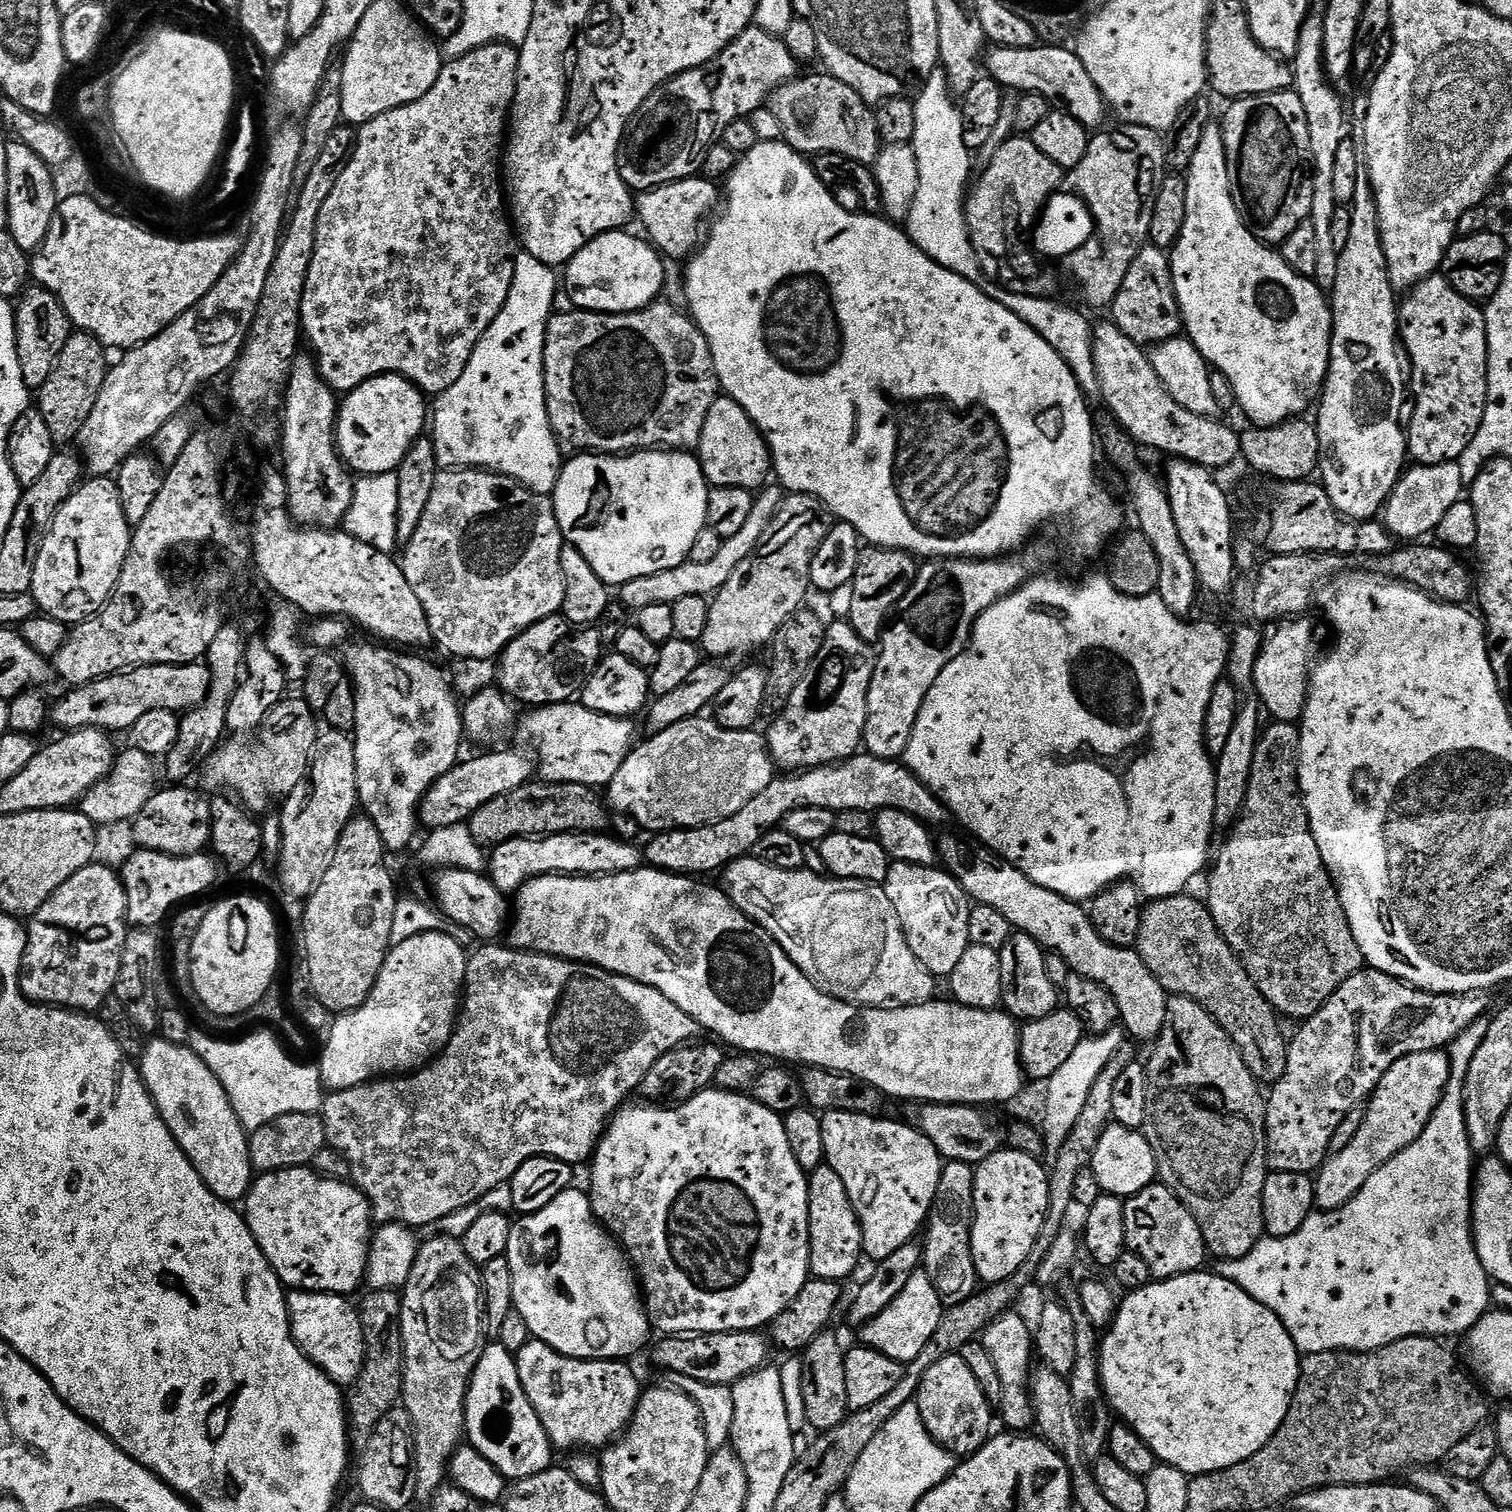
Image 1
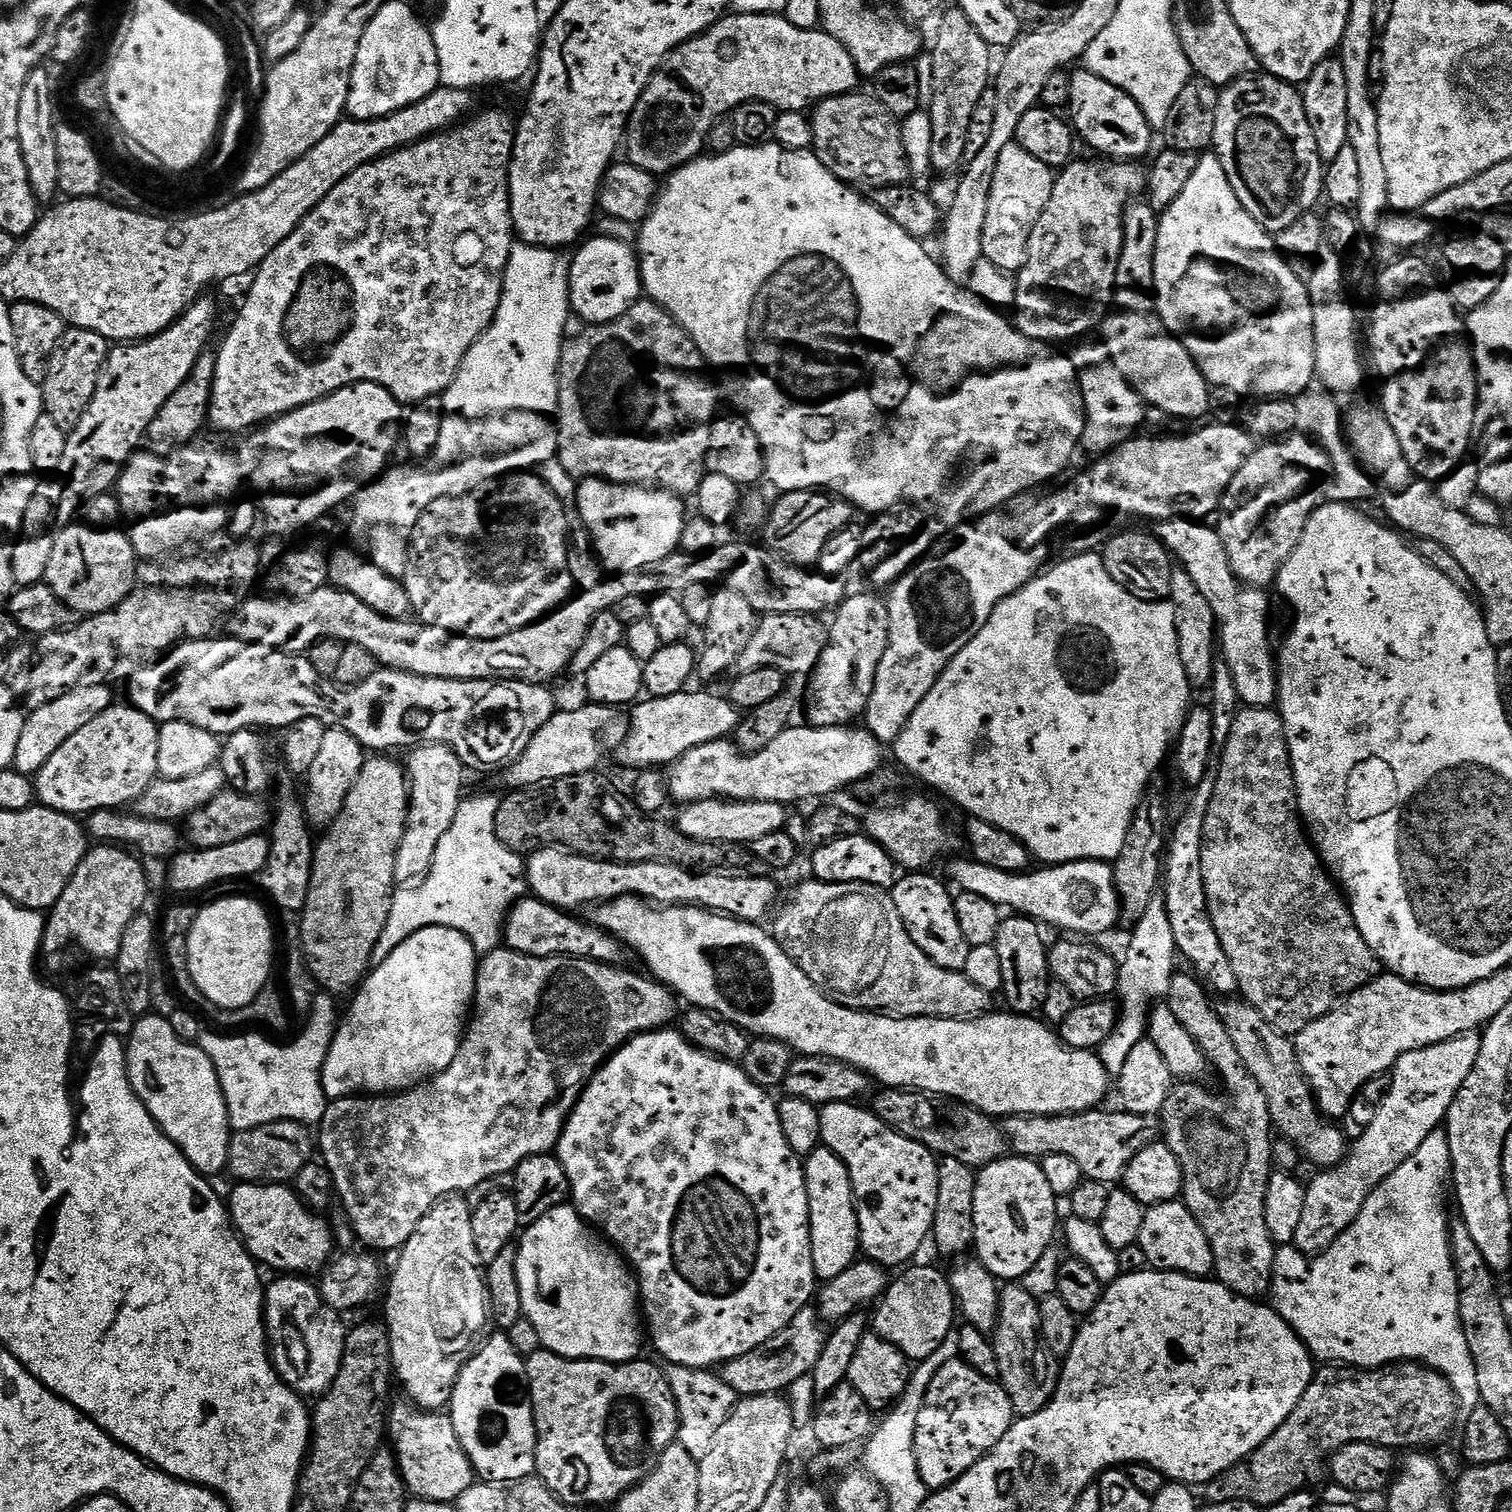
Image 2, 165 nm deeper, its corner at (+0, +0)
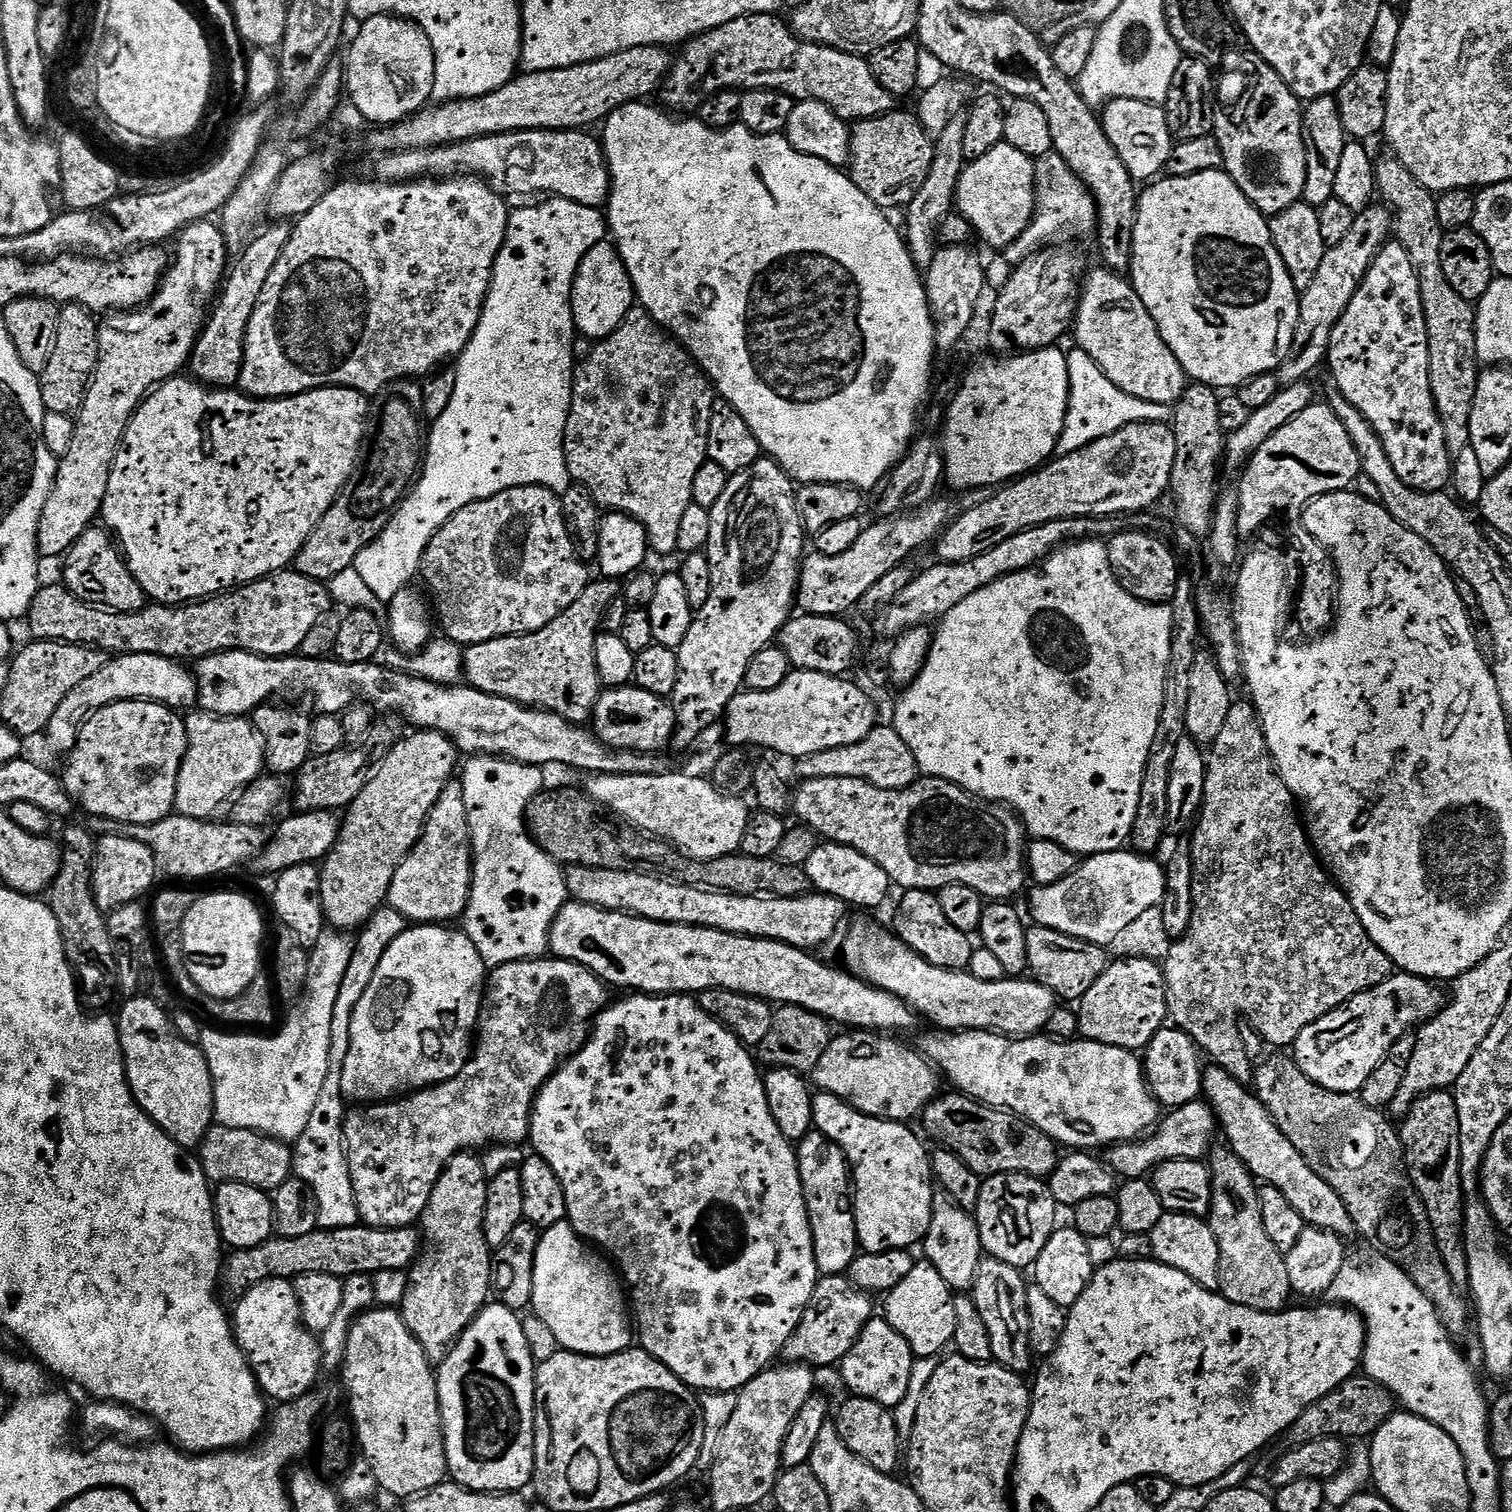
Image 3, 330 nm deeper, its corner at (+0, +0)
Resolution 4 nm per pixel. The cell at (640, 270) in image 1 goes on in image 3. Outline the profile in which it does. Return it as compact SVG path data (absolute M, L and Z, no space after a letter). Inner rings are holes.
M605 242L594 246L582 258L572 283L572 320L581 337L589 336L592 342L599 342L618 330L626 314L634 307L634 289L626 266L615 243Z

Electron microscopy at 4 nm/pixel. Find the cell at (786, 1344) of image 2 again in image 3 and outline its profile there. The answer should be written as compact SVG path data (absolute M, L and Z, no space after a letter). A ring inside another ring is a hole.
M847 1275L821 1276L816 1282L812 1301L806 1306L792 1337L786 1342L783 1359L790 1364L807 1364L813 1369L839 1365L850 1354L854 1342L874 1319L873 1297L855 1288Z

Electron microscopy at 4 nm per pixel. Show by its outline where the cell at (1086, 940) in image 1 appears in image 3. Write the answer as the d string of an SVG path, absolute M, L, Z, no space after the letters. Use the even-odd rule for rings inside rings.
M1212 1066L1204 1073L1202 1096L1215 1112L1223 1139L1225 1136L1229 1140L1230 1151L1252 1171L1257 1181L1282 1190L1290 1206L1302 1214L1305 1225L1334 1232L1341 1238L1353 1235L1354 1225L1342 1198L1338 1198L1338 1194L1334 1194L1334 1190L1322 1182L1322 1178L1318 1178L1318 1174L1314 1174L1306 1157L1294 1150L1294 1142L1282 1134L1266 1106L1256 1097L1255 1091L1250 1090L1249 1085L1238 1082L1226 1070Z

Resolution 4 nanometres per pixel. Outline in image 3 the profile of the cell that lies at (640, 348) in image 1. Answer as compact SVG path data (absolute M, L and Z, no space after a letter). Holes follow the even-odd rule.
M639 306L633 307L632 311L626 314L626 318L618 326L618 330L614 330L605 340L599 341L593 348L596 349L581 364L579 361L572 378L572 405L568 411L568 421L564 431L564 457L569 477L575 483L586 486L586 490L590 490L590 494L596 499L596 503L600 505L601 509L608 512L620 512L624 516L634 518L646 530L649 549L655 555L657 552L660 556L668 556L672 551L675 553L679 549L682 518L693 503L694 477L697 476L700 467L708 460L708 435L710 434L714 385L704 375L699 364L693 360L688 349L661 328L649 312Z

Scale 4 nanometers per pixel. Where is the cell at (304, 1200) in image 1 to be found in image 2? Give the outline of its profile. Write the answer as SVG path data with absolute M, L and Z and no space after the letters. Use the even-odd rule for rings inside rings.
M240 1182L235 1186L232 1204L230 1200L230 1215L253 1260L265 1269L277 1268L280 1274L323 1273L334 1256L334 1228L324 1221L323 1215L306 1207L288 1184Z

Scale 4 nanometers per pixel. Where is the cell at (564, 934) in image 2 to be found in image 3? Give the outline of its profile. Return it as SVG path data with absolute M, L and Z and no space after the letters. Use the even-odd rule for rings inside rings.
M566 902L562 906L562 910L557 914L554 918L554 922L552 923L552 929L550 930L550 934L548 935L548 946L551 952L551 955L558 960L569 960L570 962L574 962L575 964L580 964L584 968L590 969L595 976L597 976L600 980L603 980L605 985L611 986L613 989L616 988L628 988L624 990L631 990L633 993L636 994L647 994L650 996L675 996L677 994L699 994L701 992L711 992L713 990L723 990L726 992L738 992L741 996L756 996L759 1000L767 1000L771 1002L773 1005L776 1006L783 1006L783 1005L792 1005L794 1007L805 1008L806 1011L813 1012L815 1015L823 1016L824 1019L831 1022L833 1025L837 1024L845 1024L845 1029L848 1030L875 1030L877 1033L880 1034L900 1034L896 1032L908 1032L911 1030L912 1027L918 1023L918 1017L915 1012L912 1011L912 1008L906 1001L899 1000L896 996L890 994L889 992L884 992L880 988L876 988L872 984L868 984L865 980L860 980L856 976L853 976L851 972L847 970L841 970L839 967L831 968L828 964L823 964L820 960L815 960L813 953L811 951L805 950L803 948L795 948L794 946L790 946L789 944L784 944L780 940L757 940L755 936L739 936L738 934L730 934L729 932L719 932L718 930L714 930L713 928L699 928L698 926L686 926L685 924L663 924L662 922L654 922L653 920L647 920L646 918L642 918L641 916L628 916L624 912L607 912L606 910L602 910L601 908L595 908L594 906L590 906L589 904L578 904L575 902Z

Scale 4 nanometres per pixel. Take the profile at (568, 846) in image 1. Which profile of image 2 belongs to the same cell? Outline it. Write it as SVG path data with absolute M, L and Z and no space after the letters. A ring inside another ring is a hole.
M559 846L539 848L526 860L526 879L531 895L561 910L576 910L572 908L584 908L587 904L599 906L614 898L638 896L657 906L690 904L707 908L709 912L721 912L736 920L763 921L763 916L773 911L776 884L764 876L740 875L744 874L729 874L724 870L692 872L677 864L653 860L620 864L616 860L596 860L593 856L581 856L578 852L570 852Z

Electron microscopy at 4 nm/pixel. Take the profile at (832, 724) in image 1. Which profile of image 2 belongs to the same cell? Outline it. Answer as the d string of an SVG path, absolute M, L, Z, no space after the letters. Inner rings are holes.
M852 596L843 600L835 609L832 629L826 632L827 643L824 645L820 661L816 669L810 673L808 696L806 692L807 723L814 728L843 728L859 721L863 717L868 699L874 690L874 682L878 674L878 666L882 662L882 654L888 645L888 605L876 596Z

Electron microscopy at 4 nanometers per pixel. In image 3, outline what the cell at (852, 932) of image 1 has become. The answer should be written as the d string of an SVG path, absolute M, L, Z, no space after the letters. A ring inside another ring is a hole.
M872 920L858 921L844 944L843 967L858 979L906 1001L917 1017L925 1016L940 1027L937 1029L949 1033L979 1030L1023 1038L1043 1033L1058 1007L1054 993L1031 978L982 982L967 970L955 972L926 962L926 958L907 948L899 936L889 929L888 932Z

